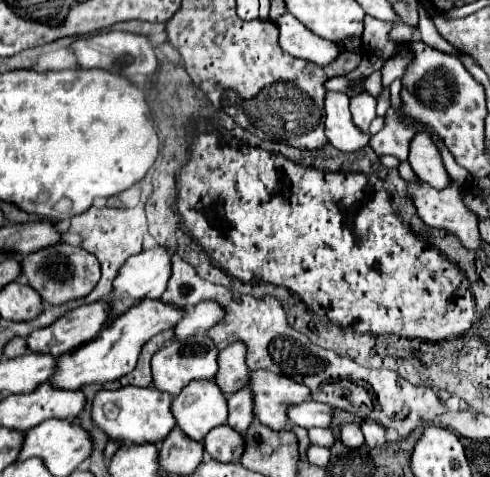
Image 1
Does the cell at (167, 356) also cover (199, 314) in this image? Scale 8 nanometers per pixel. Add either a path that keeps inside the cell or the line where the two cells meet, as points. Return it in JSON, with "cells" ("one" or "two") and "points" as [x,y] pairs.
{"cells":"two","points":[[175,338],[181,339],[193,337],[194,335],[207,334]]}

